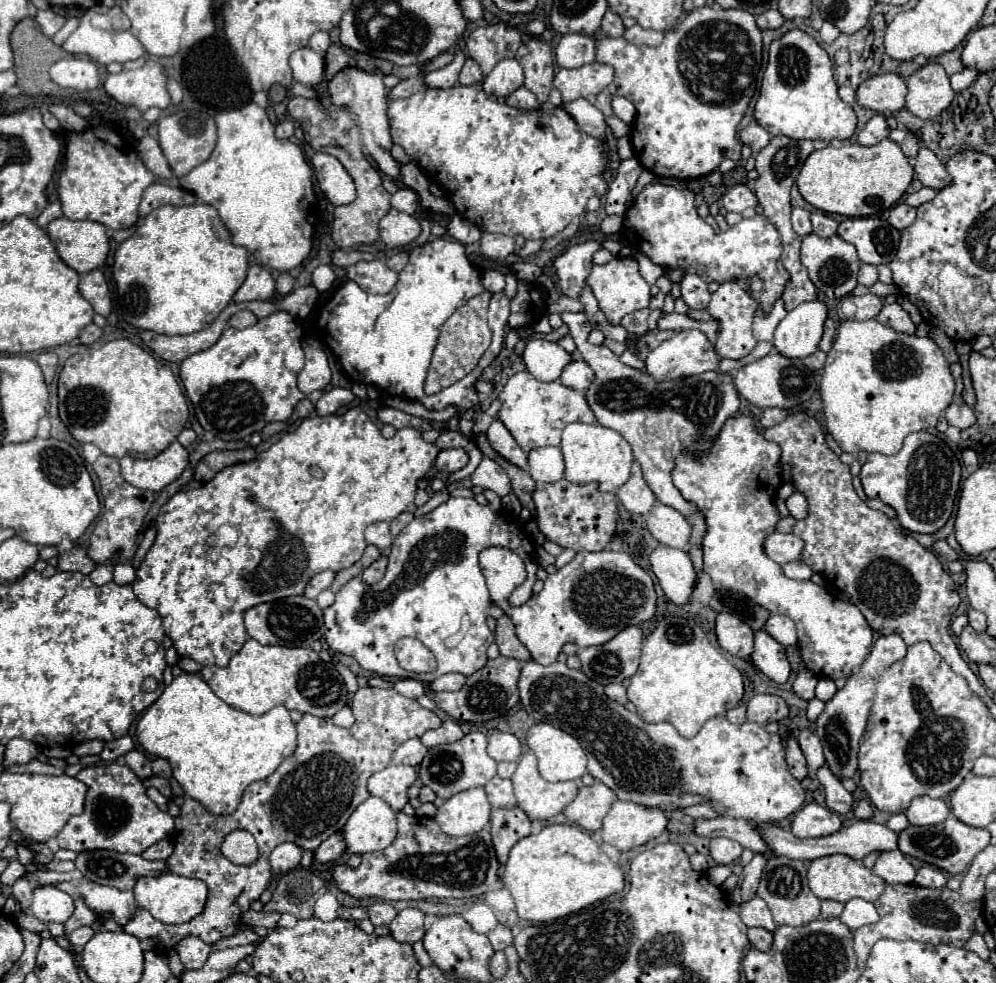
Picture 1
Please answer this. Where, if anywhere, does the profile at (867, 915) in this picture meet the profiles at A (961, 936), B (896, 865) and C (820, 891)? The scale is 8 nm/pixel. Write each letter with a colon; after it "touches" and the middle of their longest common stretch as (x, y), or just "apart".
A: touches (870, 923)
B: apart
C: touches (859, 897)

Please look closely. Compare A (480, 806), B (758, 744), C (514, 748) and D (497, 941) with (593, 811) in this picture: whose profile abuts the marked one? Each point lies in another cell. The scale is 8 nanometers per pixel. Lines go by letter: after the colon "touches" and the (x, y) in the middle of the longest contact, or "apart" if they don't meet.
A: apart
B: touches (607, 786)
C: apart
D: apart

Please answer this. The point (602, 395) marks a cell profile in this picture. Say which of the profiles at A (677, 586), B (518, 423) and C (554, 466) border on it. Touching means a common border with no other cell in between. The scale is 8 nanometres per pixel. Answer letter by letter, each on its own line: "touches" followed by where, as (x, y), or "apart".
A: touches (692, 562)
B: touches (589, 406)
C: apart

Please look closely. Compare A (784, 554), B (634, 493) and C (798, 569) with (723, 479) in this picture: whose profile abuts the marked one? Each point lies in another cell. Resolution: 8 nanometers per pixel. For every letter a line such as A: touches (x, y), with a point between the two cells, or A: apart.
A: touches (766, 553)
B: apart
C: touches (791, 577)

